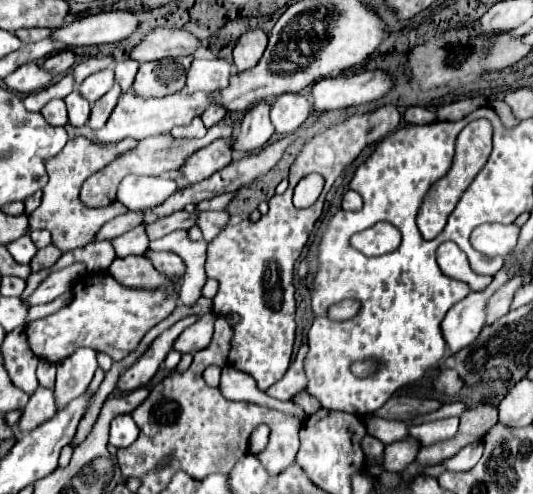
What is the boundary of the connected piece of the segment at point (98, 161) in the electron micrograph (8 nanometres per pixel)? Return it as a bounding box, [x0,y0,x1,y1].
[28,136,142,252]

